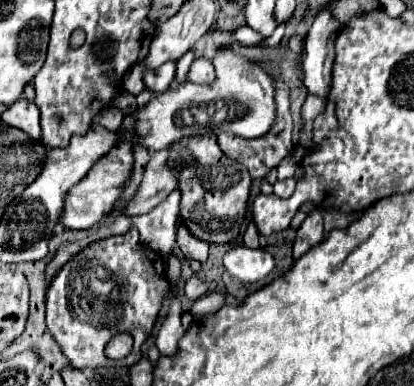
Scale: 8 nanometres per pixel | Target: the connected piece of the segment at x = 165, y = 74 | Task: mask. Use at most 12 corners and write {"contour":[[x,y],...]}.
{"contour":[[177,60],[145,72],[147,90],[165,92],[175,80]]}

